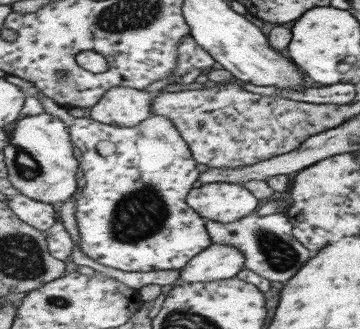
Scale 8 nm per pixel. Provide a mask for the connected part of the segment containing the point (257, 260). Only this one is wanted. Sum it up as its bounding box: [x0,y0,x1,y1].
[207,212,316,284]

